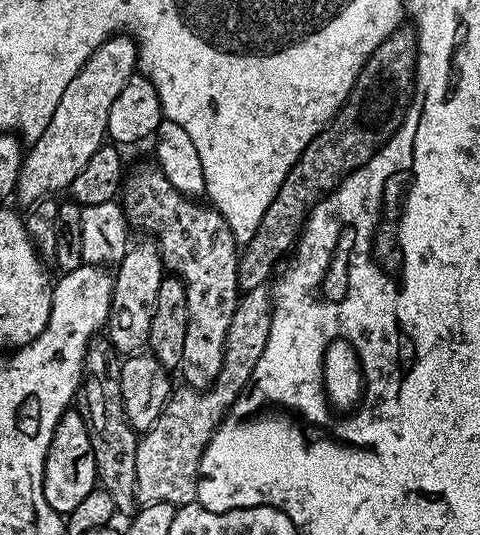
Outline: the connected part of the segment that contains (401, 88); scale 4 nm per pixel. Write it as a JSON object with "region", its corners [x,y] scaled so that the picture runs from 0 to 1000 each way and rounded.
{"region":[[[848,50],[821,54],[796,86],[779,93],[706,213],[652,258],[646,273],[638,273],[588,348],[579,348],[579,363],[571,363],[571,378],[554,385],[554,400],[546,400],[529,445],[506,458],[492,488],[502,548],[552,536],[569,521],[575,492],[615,465],[650,383],[677,363],[698,359],[717,331],[754,312],[838,236],[858,194],[867,146],[867,62]]]}

